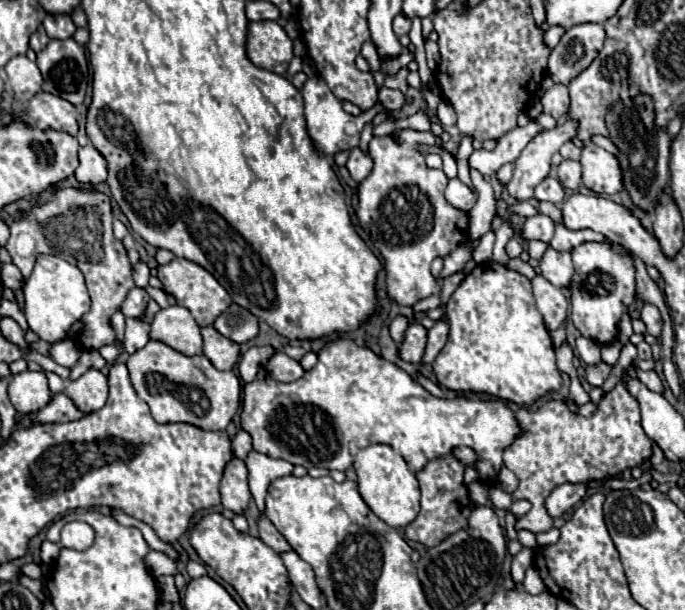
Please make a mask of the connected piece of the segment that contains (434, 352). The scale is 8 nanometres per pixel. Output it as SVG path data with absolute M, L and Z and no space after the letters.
M440 319L428 331L428 343L426 343L426 351L424 351L422 363L432 363L438 357L438 353L442 351L444 343L446 343L446 337L448 337L448 323L444 319Z

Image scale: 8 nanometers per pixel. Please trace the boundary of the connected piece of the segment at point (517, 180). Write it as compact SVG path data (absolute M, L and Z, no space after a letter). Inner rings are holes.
M566 119L552 131L538 133L514 161L514 175L506 183L506 191L518 201L530 199L534 195L534 187L550 171L552 153L556 153L560 145L566 143L568 139L574 139L576 133L578 133L576 119Z

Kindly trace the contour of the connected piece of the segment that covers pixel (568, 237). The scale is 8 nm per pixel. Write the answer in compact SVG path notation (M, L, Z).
M558 223L550 245L552 245L556 251L570 251L570 249L578 247L578 245L584 243L584 241L604 243L606 239L604 239L602 235L594 233L594 231L570 231L570 229L566 229L566 227L562 227L562 225Z

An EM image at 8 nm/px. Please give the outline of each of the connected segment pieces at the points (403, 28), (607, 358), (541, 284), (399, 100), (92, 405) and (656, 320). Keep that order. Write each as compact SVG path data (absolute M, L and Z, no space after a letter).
M396 15L394 21L392 21L392 29L394 29L394 33L398 37L400 35L406 35L410 31L410 25L412 25L412 21L408 17L404 17L404 15Z
M615 340L614 342L603 345L601 347L602 361L611 365L615 364L619 359L622 348L623 348L623 345L620 342L618 342L618 340Z
M536 275L532 281L536 307L544 317L548 331L556 331L560 325L568 323L568 297L548 283L542 275Z
M380 87L380 89L378 89L378 101L382 103L384 109L388 109L388 111L398 111L398 109L406 103L406 97L404 97L404 93L398 91L398 89Z
M88 369L82 377L76 381L70 381L70 385L64 391L82 411L92 413L106 405L108 399L108 377L102 375L98 369Z
M644 303L642 307L642 317L640 317L648 329L650 335L654 337L660 337L660 331L662 331L662 317L660 317L660 311L656 305L652 303Z

